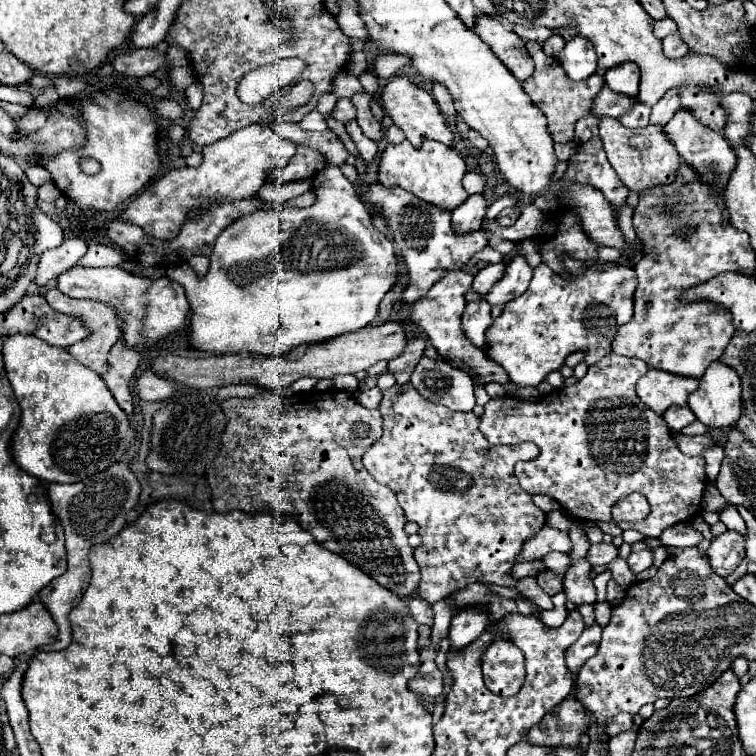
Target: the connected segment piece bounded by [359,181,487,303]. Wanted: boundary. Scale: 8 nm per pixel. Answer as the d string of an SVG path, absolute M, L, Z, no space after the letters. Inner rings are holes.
M379 181L365 183L361 185L359 195L379 217L385 219L387 227L391 229L393 241L397 243L409 267L409 285L403 291L403 301L407 303L409 299L417 299L417 295L425 295L425 287L429 287L429 283L433 283L433 279L437 279L441 271L461 269L461 263L467 263L475 253L487 247L487 233L483 229L457 233L451 225L451 211L435 207L433 203L427 203L423 199L417 199L417 195L397 185L385 187Z

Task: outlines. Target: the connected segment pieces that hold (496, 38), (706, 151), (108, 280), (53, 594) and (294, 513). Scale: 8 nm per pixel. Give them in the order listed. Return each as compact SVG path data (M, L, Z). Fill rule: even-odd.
M479 15L473 31L493 49L493 53L517 77L517 81L525 81L533 73L533 59L529 57L523 39L509 31L501 19L493 15Z
M679 109L677 115L671 117L671 121L665 125L665 133L669 135L669 139L677 147L681 159L685 163L689 163L699 175L703 175L705 183L717 183L717 187L725 189L727 179L729 179L729 171L733 171L735 155L733 155L729 143L725 143L721 133L705 127L691 111L685 111L685 109Z
M73 267L59 275L59 291L73 299L91 299L101 301L115 309L115 315L119 319L121 339L125 347L137 349L139 345L153 345L163 341L165 337L183 331L185 319L191 311L191 305L185 297L183 287L177 283L171 283L167 287L151 285L149 289L143 289L143 281L139 275L127 273L119 267L105 267L105 269L87 269L87 267Z
M115 463L109 467L109 471L101 471L81 483L63 485L63 483L51 483L47 487L47 497L51 501L51 511L61 521L67 541L67 571L65 575L53 579L45 589L41 589L39 599L47 607L47 611L53 615L55 623L59 625L59 635L53 641L53 645L45 645L35 651L55 651L65 649L67 643L71 643L71 623L69 613L79 605L89 579L91 579L91 565L89 565L89 549L93 545L101 545L109 539L113 539L125 525L125 515L135 507L139 499L141 487L131 469L125 463Z
M337 389L325 393L295 393L285 399L273 391L261 391L253 397L225 399L221 409L227 417L227 425L219 451L205 471L205 479L211 487L211 503L217 513L277 511L289 515L309 531L321 547L351 561L397 597L405 599L417 591L419 567L403 531L403 525L407 523L403 509L393 491L377 485L361 463L367 449L383 435L381 415L377 409L365 409L353 395ZM359 421L371 427L371 433L365 439L353 437L353 425Z

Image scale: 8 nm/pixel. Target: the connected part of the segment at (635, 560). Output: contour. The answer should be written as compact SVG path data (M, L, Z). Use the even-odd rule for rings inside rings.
M641 549L641 551L631 551L627 557L627 563L633 573L641 573L653 565L653 551L651 549Z

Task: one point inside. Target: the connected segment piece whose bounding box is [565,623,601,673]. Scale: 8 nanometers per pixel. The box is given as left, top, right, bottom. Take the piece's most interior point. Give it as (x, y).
(586, 646)

